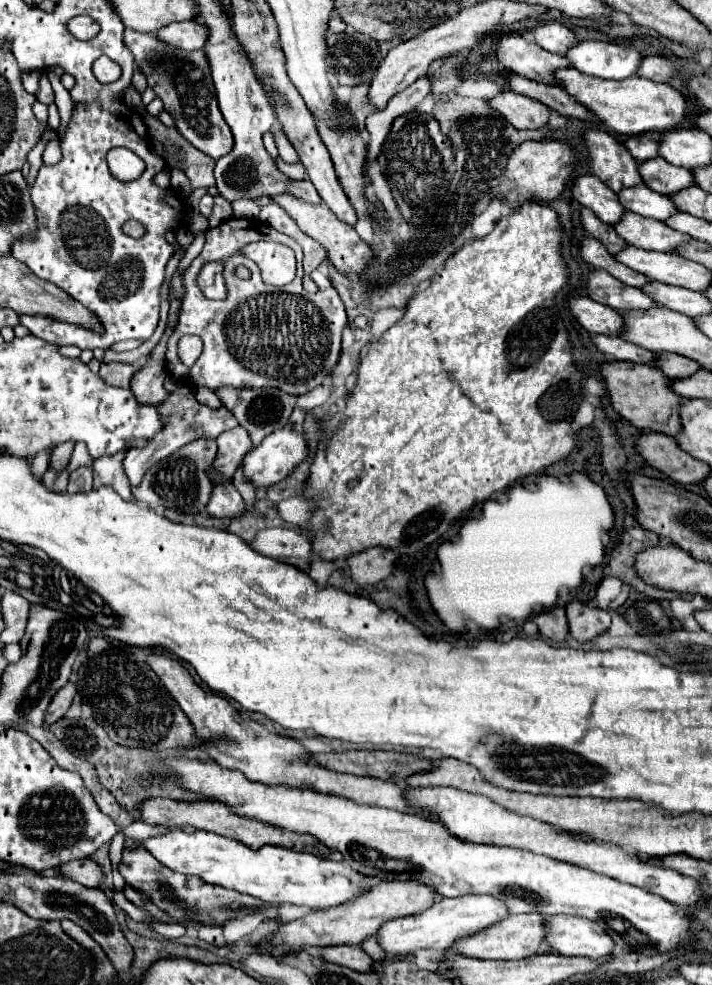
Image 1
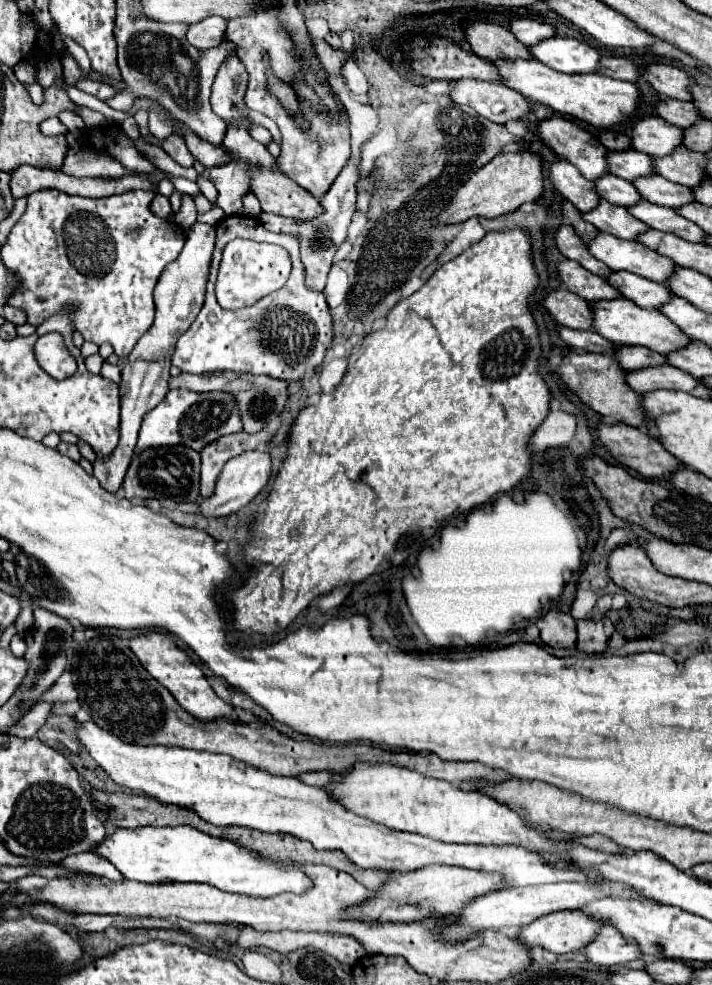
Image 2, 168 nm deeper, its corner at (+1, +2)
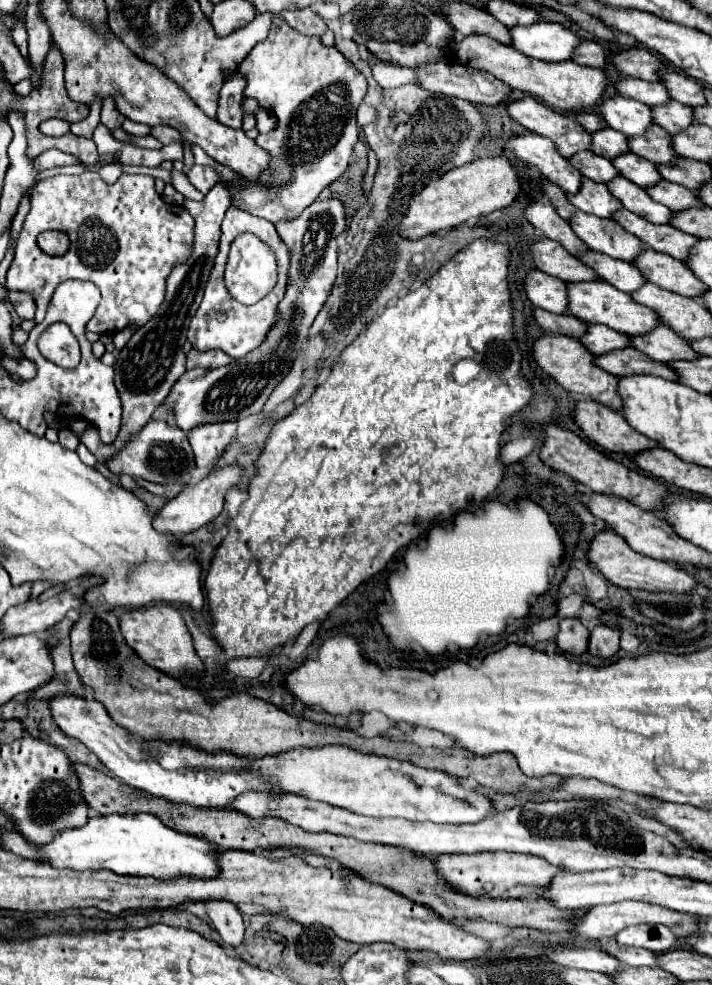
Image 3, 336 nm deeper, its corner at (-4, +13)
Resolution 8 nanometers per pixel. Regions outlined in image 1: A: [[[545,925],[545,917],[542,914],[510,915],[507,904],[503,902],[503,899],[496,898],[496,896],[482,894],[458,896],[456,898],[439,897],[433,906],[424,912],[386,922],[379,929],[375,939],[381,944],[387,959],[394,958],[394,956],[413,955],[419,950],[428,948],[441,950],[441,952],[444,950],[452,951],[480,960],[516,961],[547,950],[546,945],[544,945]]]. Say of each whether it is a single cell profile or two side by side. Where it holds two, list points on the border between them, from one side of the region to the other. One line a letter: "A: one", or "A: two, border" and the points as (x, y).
A: two, border (510, 915), (487, 929), (461, 937), (450, 950)

